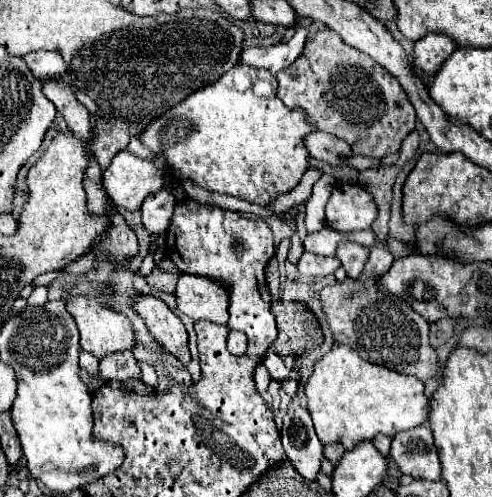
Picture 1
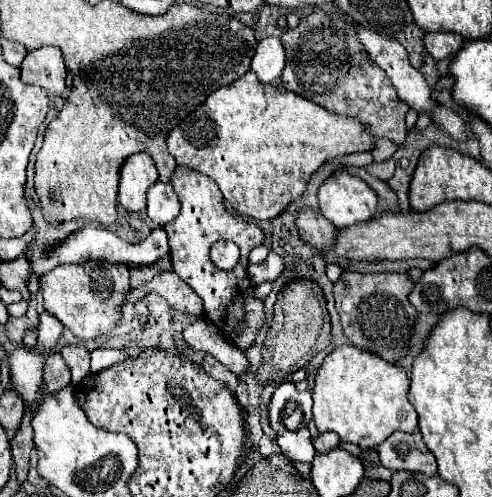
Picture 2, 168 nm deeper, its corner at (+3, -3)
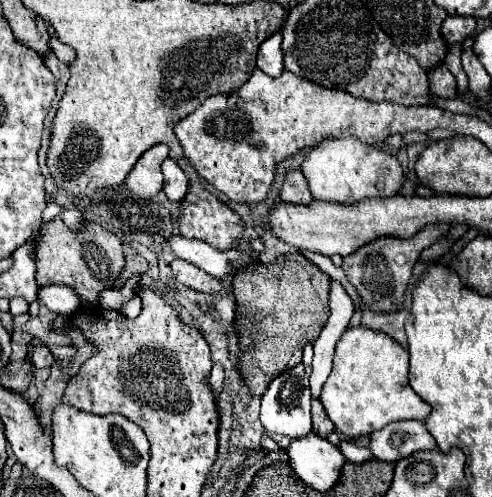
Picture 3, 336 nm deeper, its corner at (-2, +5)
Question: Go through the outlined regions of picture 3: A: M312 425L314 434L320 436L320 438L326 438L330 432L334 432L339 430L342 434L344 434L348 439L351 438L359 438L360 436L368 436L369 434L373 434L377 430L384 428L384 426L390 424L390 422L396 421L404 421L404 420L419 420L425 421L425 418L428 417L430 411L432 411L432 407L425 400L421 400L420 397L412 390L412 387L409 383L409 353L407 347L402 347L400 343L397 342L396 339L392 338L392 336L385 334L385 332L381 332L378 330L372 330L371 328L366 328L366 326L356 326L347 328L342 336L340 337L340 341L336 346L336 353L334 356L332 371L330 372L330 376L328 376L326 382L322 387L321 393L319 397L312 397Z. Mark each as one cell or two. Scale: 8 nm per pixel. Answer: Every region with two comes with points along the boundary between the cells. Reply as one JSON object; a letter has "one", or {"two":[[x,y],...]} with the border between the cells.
{"A":{"two":[[319,397],[319,402],[325,414],[336,429]]}}

